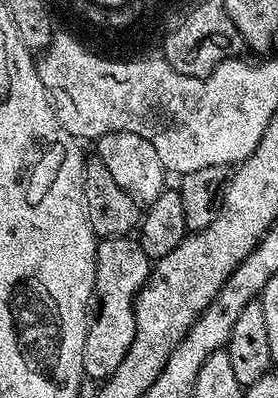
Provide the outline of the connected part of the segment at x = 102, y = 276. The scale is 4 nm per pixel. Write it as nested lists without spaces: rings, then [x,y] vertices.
[[[132,236],[107,237],[97,242],[95,263],[95,312],[88,322],[83,343],[85,377],[104,382],[117,370],[135,339],[133,300],[149,277],[151,258],[143,251],[140,240]]]

